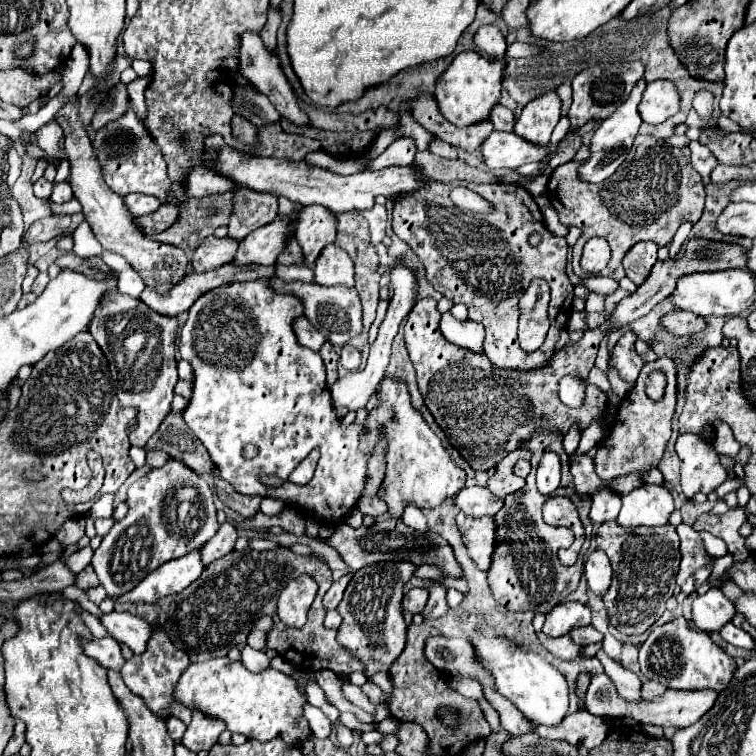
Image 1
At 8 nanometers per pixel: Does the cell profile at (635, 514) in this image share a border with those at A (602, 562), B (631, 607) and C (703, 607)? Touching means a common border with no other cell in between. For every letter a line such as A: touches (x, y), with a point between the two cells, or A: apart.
A: apart
B: touches (640, 525)
C: apart

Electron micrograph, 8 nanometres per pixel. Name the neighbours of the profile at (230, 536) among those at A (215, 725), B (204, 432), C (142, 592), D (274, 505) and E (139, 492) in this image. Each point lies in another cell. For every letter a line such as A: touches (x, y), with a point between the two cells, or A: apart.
A: apart
B: apart
C: touches (201, 558)
D: apart
E: touches (210, 537)

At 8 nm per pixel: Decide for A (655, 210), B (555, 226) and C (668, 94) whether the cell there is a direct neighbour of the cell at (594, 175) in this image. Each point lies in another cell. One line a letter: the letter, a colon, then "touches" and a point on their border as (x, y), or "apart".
A: touches (612, 173)
B: apart
C: touches (640, 102)

